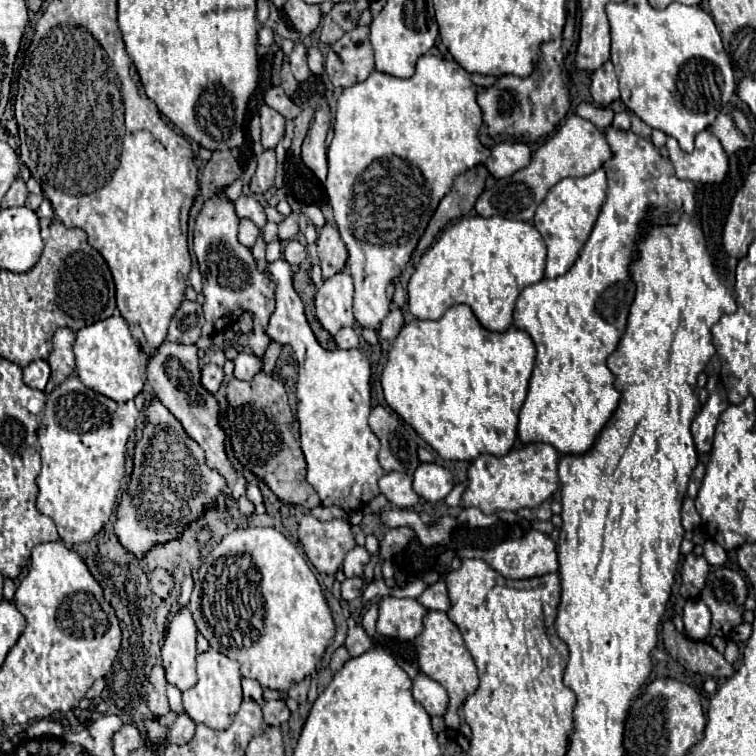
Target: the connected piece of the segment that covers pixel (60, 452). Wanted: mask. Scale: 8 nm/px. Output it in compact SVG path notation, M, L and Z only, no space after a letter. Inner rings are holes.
M72 375L62 385L58 385L46 401L46 411L42 425L38 429L38 443L42 447L42 473L38 475L38 499L36 507L40 513L48 515L56 527L58 535L64 543L82 543L90 541L110 519L116 503L118 493L124 487L126 477L126 451L132 431L138 427L138 409L134 407L134 401L116 403L88 387L82 385L82 381Z

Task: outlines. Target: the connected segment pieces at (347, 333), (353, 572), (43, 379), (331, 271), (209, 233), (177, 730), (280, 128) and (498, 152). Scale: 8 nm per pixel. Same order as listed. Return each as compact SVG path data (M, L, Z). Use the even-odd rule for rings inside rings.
M344 327L340 329L336 335L334 335L336 343L340 349L352 349L352 347L358 347L358 335L352 327Z
M356 545L352 551L348 551L348 555L344 559L344 575L346 577L362 577L362 571L368 565L370 557L372 555L366 551L366 547Z
M34 361L28 367L24 367L24 383L32 389L44 391L50 377L50 365L46 361Z
M326 223L318 231L316 245L318 245L320 267L322 267L322 279L330 279L332 275L340 273L348 259L348 251L346 251L344 241L340 239L340 233Z
M220 187L214 197L204 201L204 207L200 209L194 225L194 253L198 259L200 273L204 277L202 293L206 295L206 303L202 306L206 323L202 331L204 335L218 333L236 323L236 319L244 311L250 311L254 315L254 323L260 323L262 327L262 351L266 353L266 347L272 341L266 333L266 327L274 311L276 283L268 279L266 269L262 273L258 271L252 251L238 241L240 219L234 211L234 203L226 197L224 191L226 187ZM246 305L250 305L250 309L246 309Z
M186 713L178 715L178 719L168 731L168 743L174 743L174 745L188 743L194 737L194 729L196 729L196 723Z
M268 105L260 107L260 119L262 119L262 147L264 149L274 149L282 137L284 137L284 117L274 111Z
M498 143L490 149L486 167L494 177L508 177L518 169L524 169L532 159L528 143Z

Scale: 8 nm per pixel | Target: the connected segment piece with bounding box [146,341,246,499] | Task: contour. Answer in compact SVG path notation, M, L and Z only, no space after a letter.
M166 341L160 349L158 355L148 359L148 373L146 379L150 387L154 389L156 397L172 411L172 415L184 425L186 433L204 449L208 465L216 469L222 477L226 477L228 487L232 489L232 497L238 499L246 493L246 479L234 469L234 465L228 461L226 455L226 433L220 427L220 403L216 401L214 393L202 387L200 383L200 361L198 361L198 349L196 345L176 345Z

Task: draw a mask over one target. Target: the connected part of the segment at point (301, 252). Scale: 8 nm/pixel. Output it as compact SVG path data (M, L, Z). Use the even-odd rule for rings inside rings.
M296 239L286 241L286 243L284 243L284 259L286 259L292 267L298 267L298 265L306 259L306 247L304 247L300 241L296 241Z

